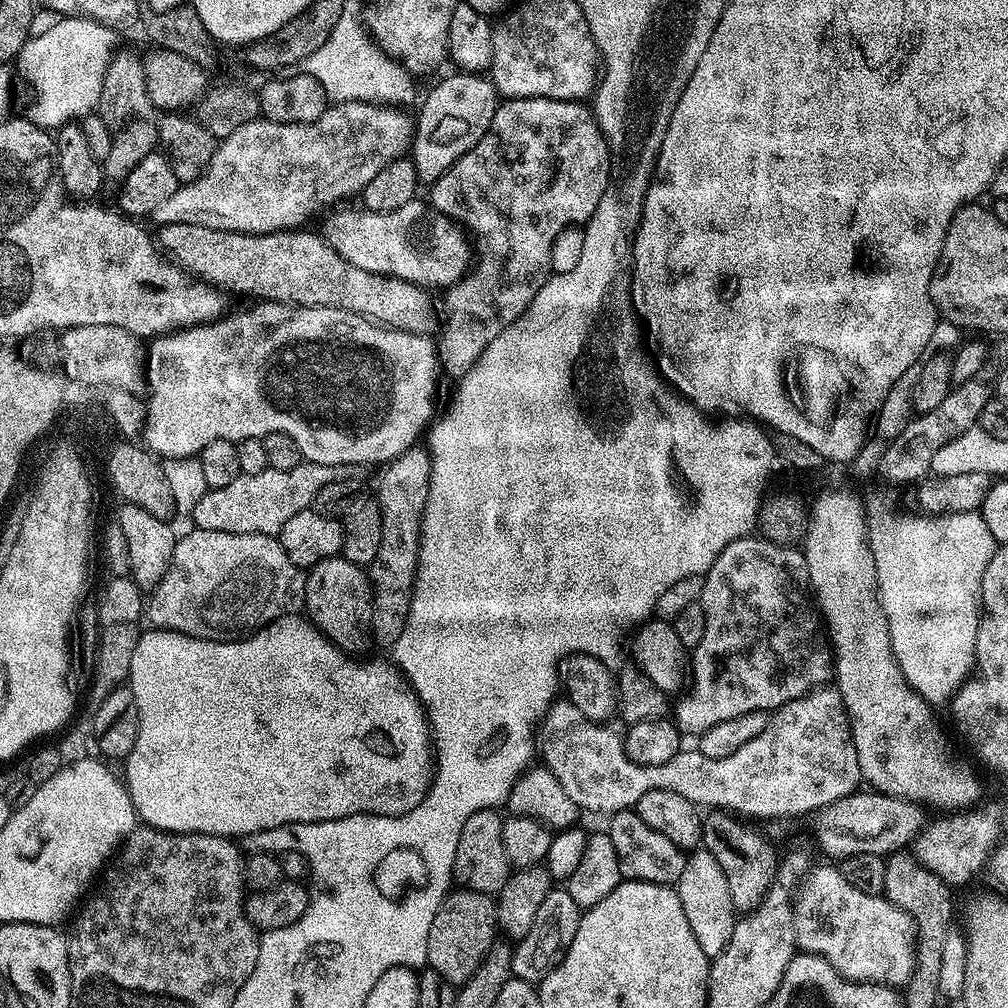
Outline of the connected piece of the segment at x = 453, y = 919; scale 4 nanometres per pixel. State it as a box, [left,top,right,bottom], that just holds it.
[427,890,497,985]

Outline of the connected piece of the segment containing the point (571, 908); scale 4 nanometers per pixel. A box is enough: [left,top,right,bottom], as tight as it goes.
[512,887,582,986]

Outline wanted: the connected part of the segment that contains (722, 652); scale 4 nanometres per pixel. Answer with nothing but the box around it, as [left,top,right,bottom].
[674,534,834,738]

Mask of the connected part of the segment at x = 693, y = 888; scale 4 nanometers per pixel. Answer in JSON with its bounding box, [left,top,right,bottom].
[675,850,738,958]

